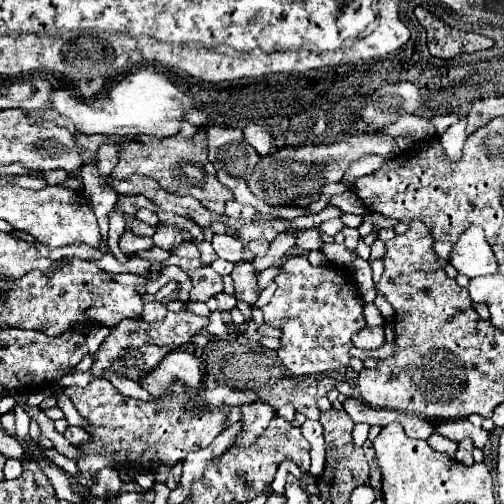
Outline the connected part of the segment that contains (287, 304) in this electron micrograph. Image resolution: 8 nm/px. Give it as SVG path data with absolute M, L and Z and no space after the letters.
M296 255L296 257L286 257L284 265L280 267L280 273L274 277L274 283L278 285L278 289L272 301L266 307L262 307L262 311L264 311L264 321L282 331L280 347L276 353L284 363L284 367L298 379L346 367L350 363L348 351L352 347L352 335L366 327L362 315L364 301L350 271L332 263L314 267L304 255Z

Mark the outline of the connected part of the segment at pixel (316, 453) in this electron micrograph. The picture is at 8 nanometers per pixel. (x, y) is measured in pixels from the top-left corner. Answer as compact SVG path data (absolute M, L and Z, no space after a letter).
M306 419L300 427L302 435L306 437L306 441L310 443L310 457L312 457L312 463L310 463L310 475L318 477L324 469L324 435L322 435L322 425L320 421L310 421Z

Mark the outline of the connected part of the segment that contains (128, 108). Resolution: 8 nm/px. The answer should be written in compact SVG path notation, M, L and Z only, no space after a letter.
M142 69L128 77L124 77L112 91L108 101L102 107L90 107L80 99L74 99L64 89L52 89L50 107L74 121L76 131L84 135L156 135L156 137L170 137L180 131L182 115L186 109L194 107L192 97L184 91L174 87L164 75L154 69Z

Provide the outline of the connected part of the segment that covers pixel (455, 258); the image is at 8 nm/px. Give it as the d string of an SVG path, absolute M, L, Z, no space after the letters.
M468 225L460 239L454 243L448 263L466 277L478 277L478 275L492 275L496 273L496 257L486 243L482 227Z

